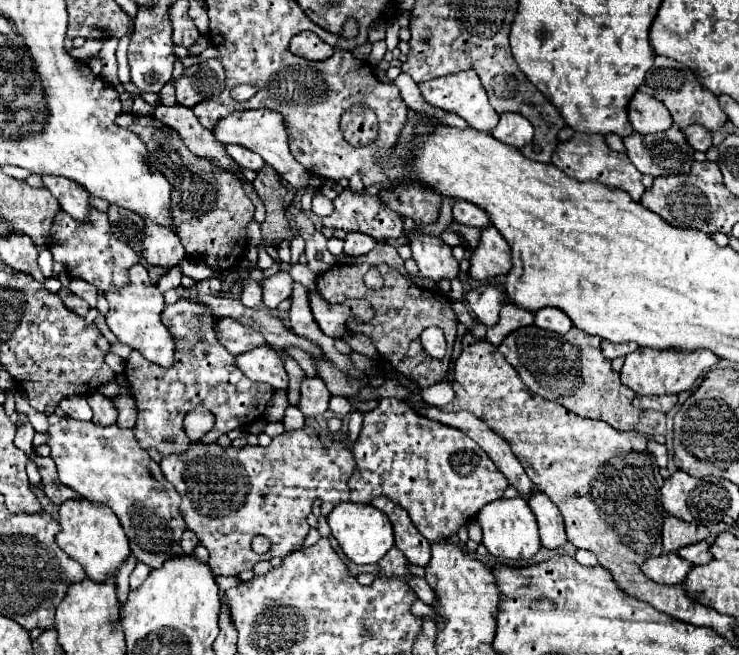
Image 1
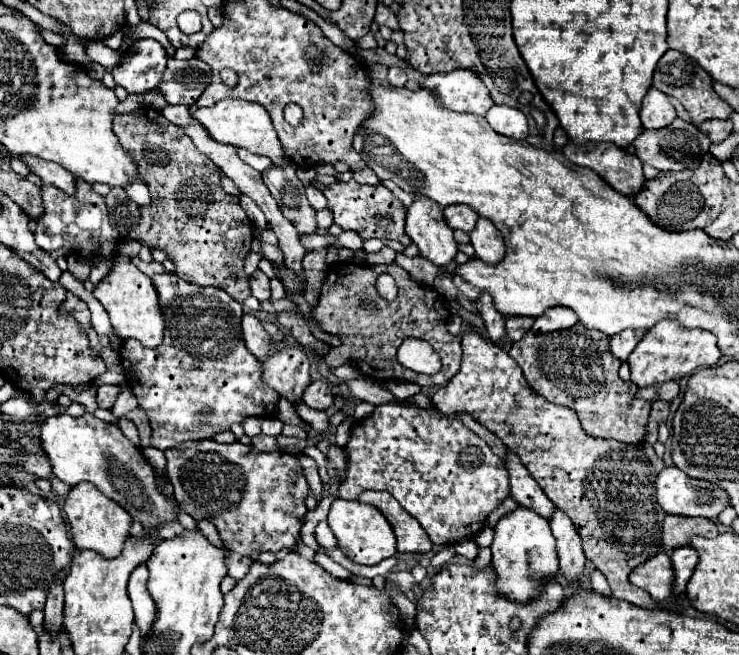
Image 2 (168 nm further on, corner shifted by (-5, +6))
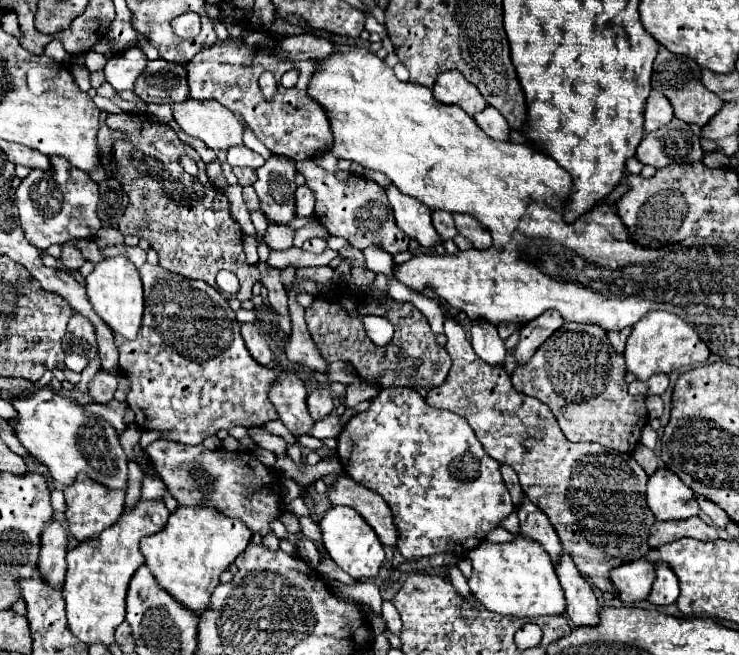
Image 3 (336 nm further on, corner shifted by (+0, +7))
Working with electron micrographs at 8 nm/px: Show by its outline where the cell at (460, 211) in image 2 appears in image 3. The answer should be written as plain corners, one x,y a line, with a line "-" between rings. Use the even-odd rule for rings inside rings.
434,210
432,212
432,224
434,224
434,228
442,240
452,240
458,234
452,214
446,210

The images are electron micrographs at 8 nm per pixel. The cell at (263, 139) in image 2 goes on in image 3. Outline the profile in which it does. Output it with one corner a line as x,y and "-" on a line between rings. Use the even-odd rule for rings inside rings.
188,98
182,104
172,104
172,116
186,134
200,138
212,148
222,164
226,150
242,144
242,122
218,102

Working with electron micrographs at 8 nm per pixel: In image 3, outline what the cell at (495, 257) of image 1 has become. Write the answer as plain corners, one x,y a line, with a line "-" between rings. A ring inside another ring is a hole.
454,214
454,222
456,222
458,232
462,236
466,236
474,244
474,248
478,248
478,250
490,248
492,236
476,218
472,218
468,214

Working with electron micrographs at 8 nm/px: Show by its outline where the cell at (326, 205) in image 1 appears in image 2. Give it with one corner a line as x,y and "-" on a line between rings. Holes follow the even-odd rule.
307,187
307,199
309,203
319,211
319,209
325,209
327,207
327,199
323,197
323,191
319,191
317,187

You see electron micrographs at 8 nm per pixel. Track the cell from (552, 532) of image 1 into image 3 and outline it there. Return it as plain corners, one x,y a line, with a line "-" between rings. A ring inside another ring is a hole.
564,552
556,564
556,574
560,578
566,596
566,616
572,626
596,626
600,616
600,604
592,592
592,586
580,576
572,558

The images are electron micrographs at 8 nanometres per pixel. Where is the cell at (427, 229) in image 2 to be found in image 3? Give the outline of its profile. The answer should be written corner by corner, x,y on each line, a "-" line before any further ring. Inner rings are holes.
394,184
386,186
386,196
400,230
404,230
410,238
416,238
426,250
442,242
432,226
432,210
426,204
418,202
412,196
404,196

